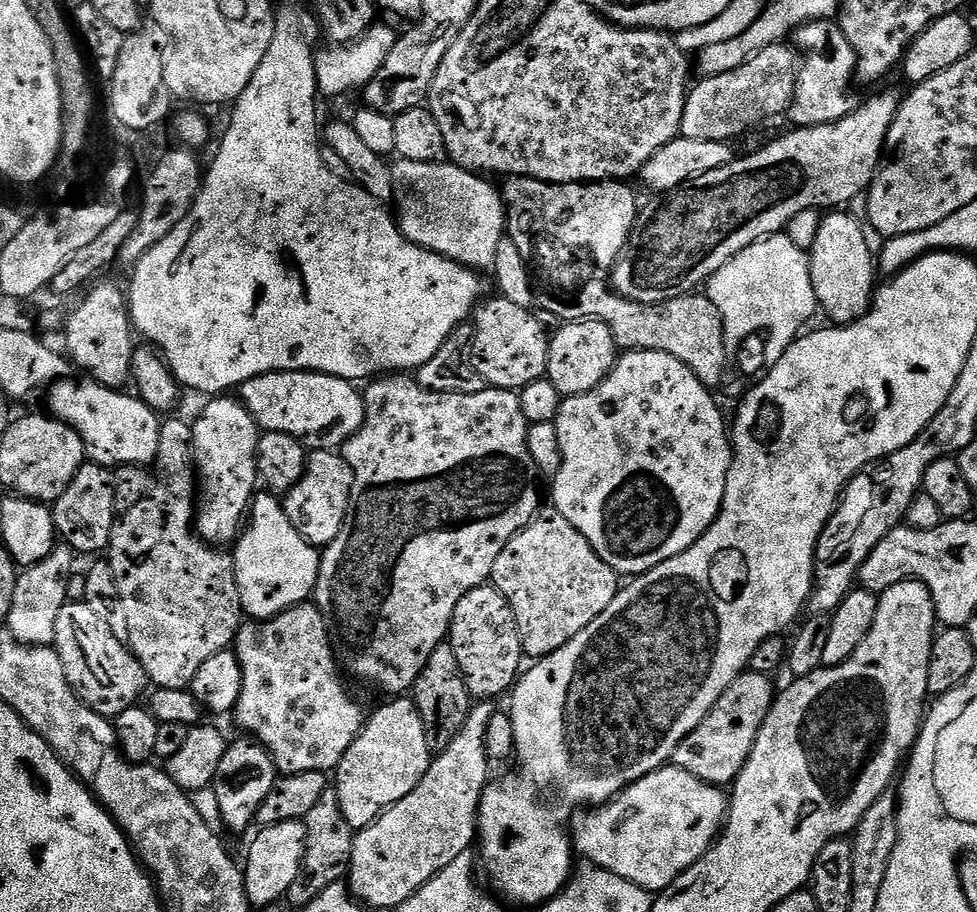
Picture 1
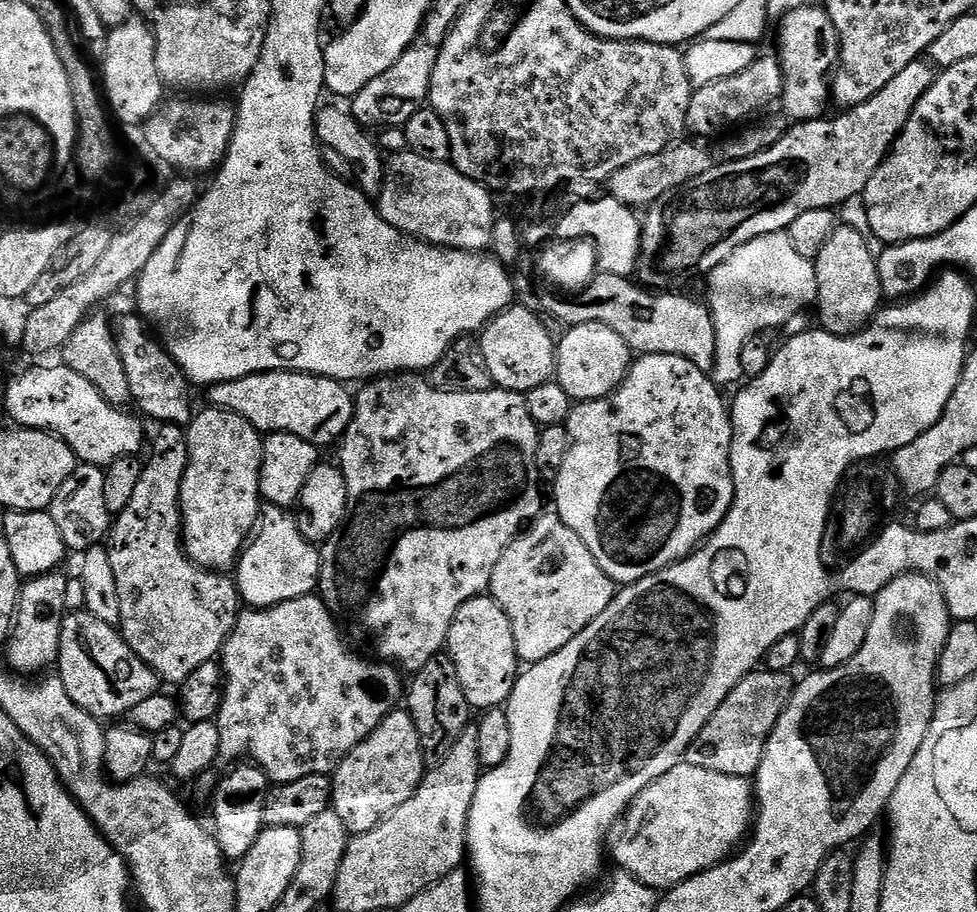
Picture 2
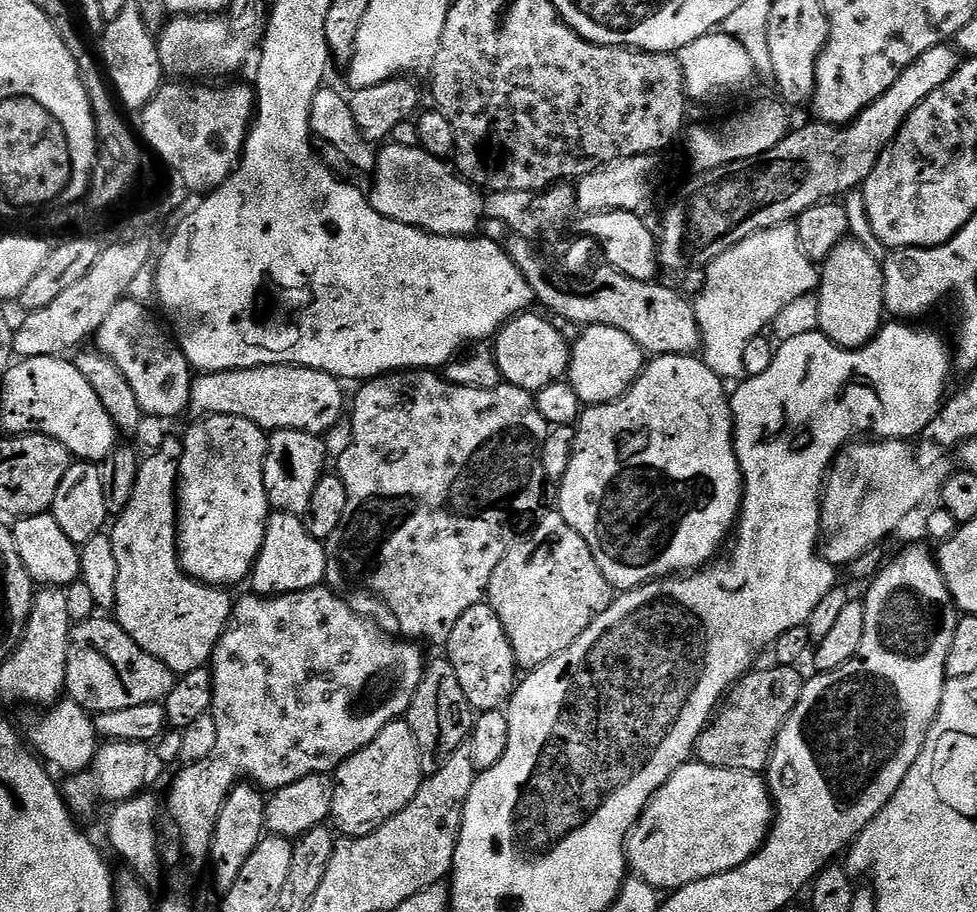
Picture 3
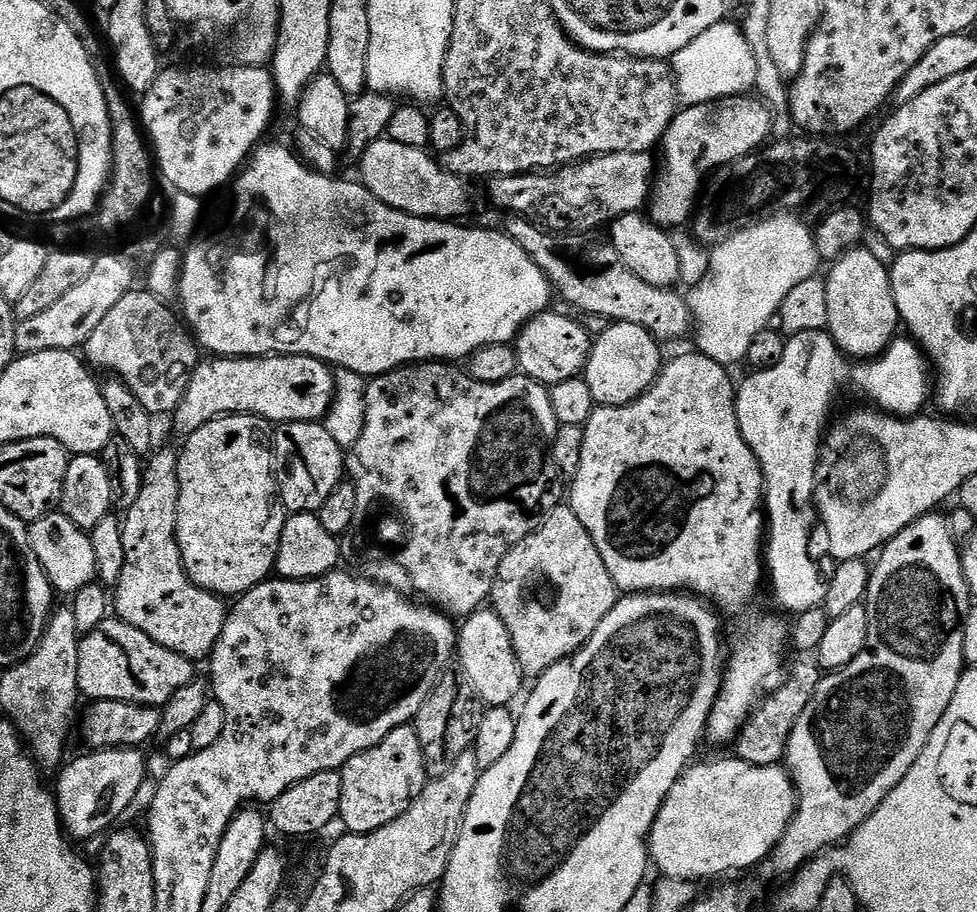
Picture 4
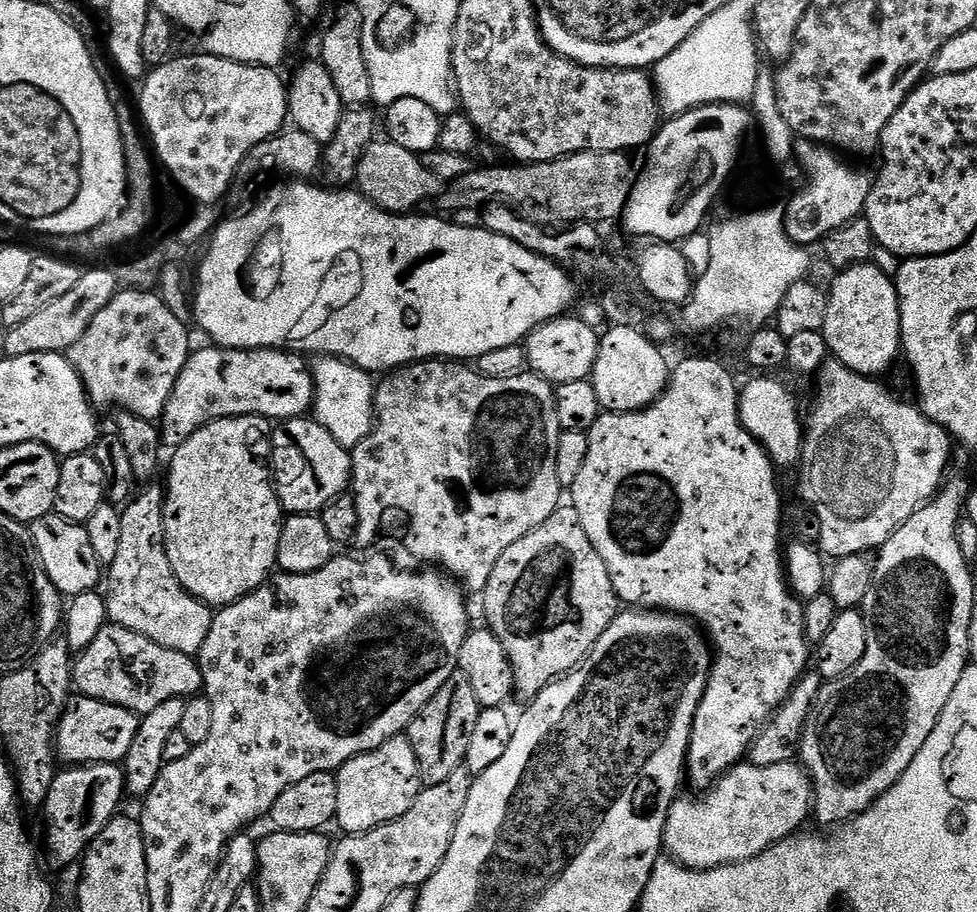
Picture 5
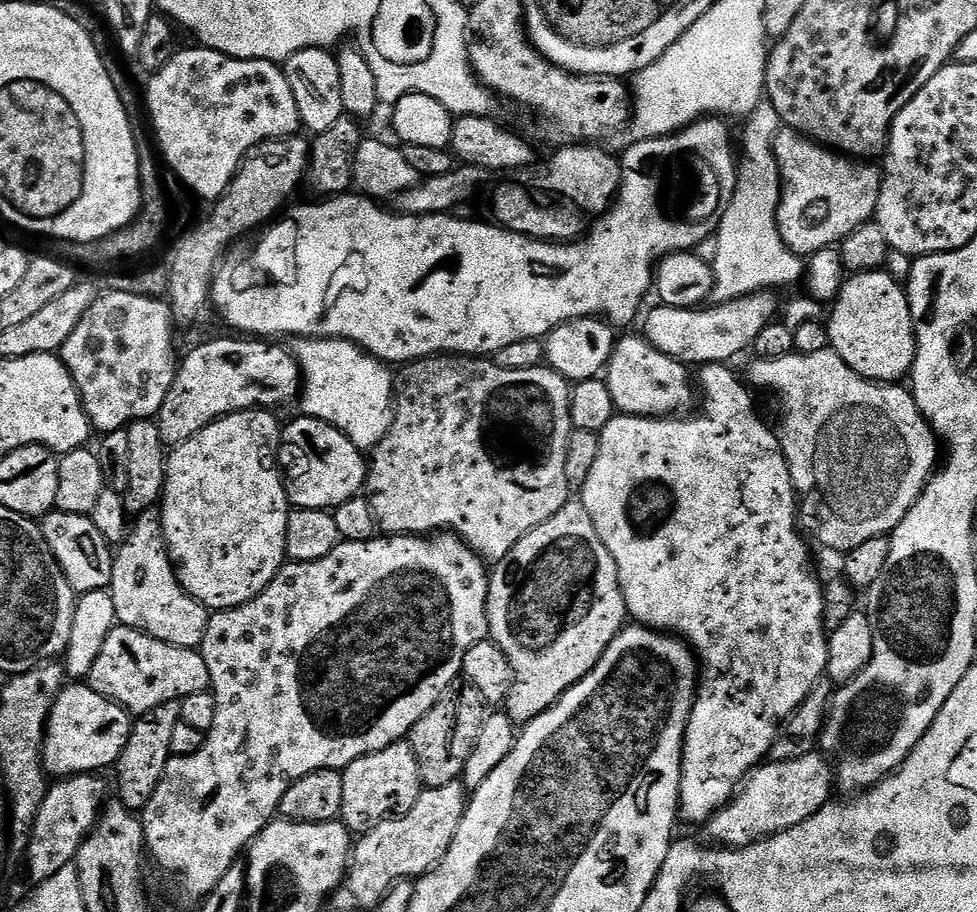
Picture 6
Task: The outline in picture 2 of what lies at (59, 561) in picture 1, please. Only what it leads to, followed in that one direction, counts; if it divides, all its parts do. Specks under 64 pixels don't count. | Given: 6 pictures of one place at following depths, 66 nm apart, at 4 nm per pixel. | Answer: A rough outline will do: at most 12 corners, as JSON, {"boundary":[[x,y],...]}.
{"boundary":[[69,577],[23,585],[6,663],[47,673],[60,659]]}

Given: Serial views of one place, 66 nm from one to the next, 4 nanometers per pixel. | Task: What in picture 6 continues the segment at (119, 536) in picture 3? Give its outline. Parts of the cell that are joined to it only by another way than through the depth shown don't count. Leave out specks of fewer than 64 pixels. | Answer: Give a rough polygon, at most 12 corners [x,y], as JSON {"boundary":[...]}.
{"boundary":[[155,511],[112,561],[116,619],[199,649],[209,609],[180,585]]}

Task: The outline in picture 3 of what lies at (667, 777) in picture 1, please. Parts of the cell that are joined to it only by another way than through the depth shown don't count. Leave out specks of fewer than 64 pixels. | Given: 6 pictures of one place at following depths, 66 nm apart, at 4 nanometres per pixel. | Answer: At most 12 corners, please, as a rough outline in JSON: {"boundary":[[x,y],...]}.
{"boundary":[[686,762],[626,841],[658,890],[742,866],[772,829],[768,781]]}

